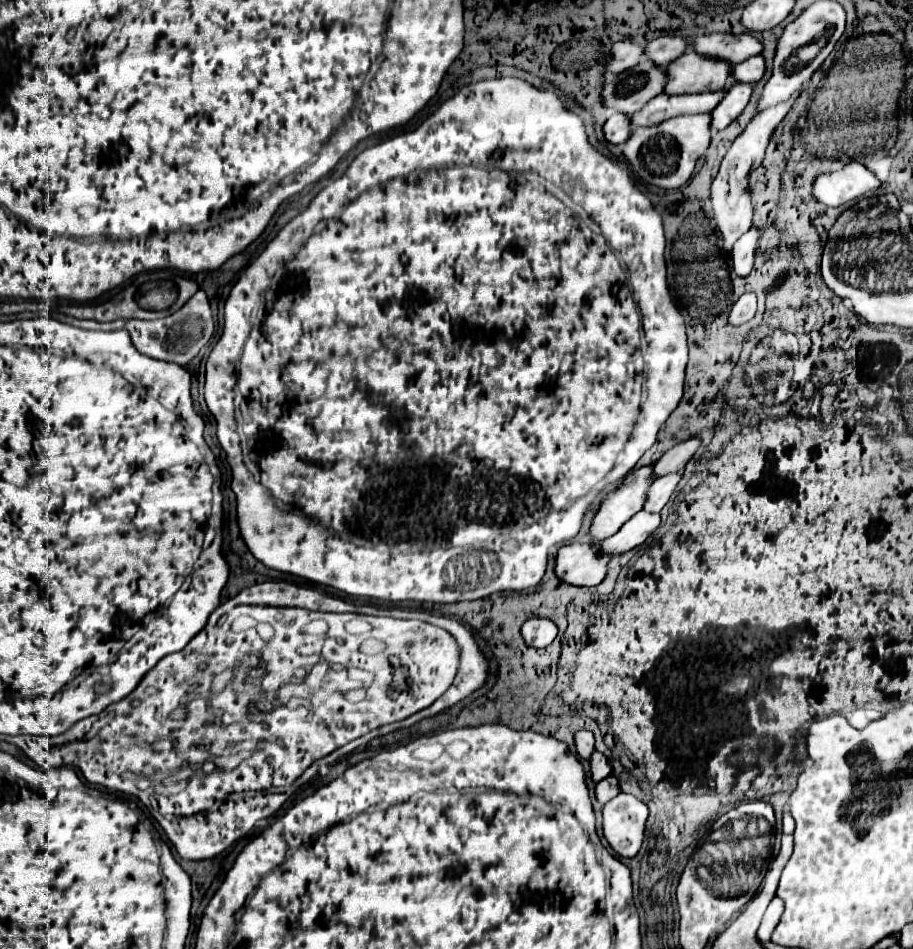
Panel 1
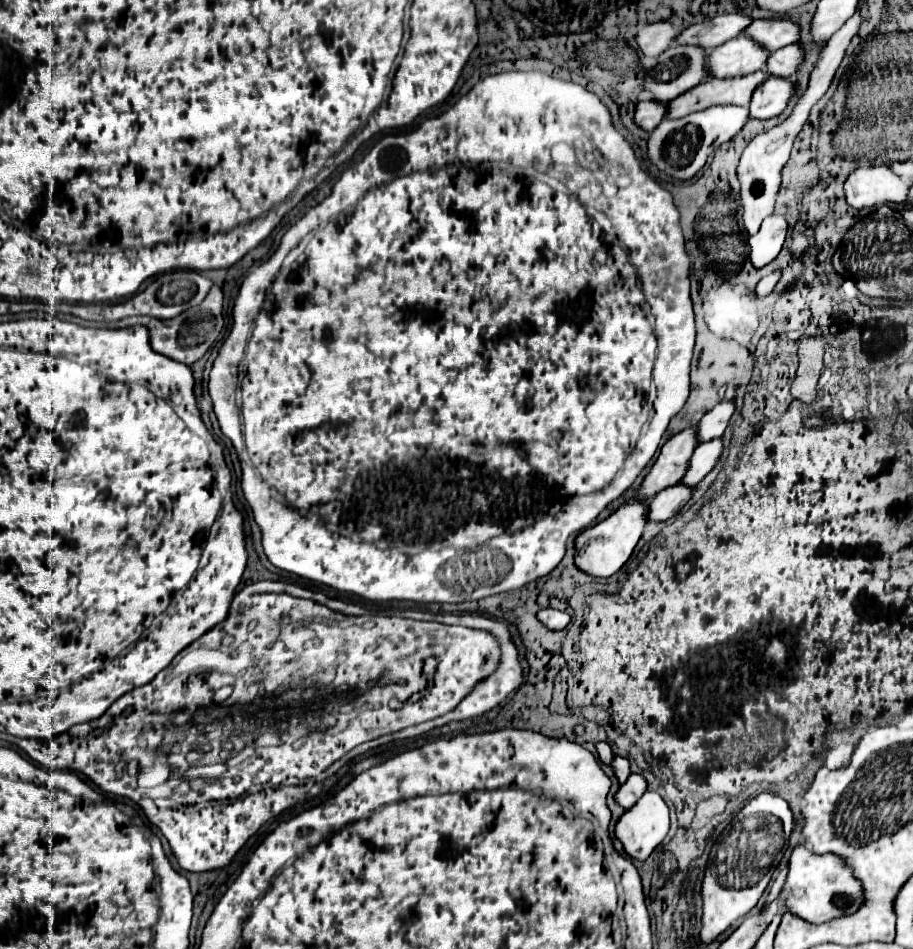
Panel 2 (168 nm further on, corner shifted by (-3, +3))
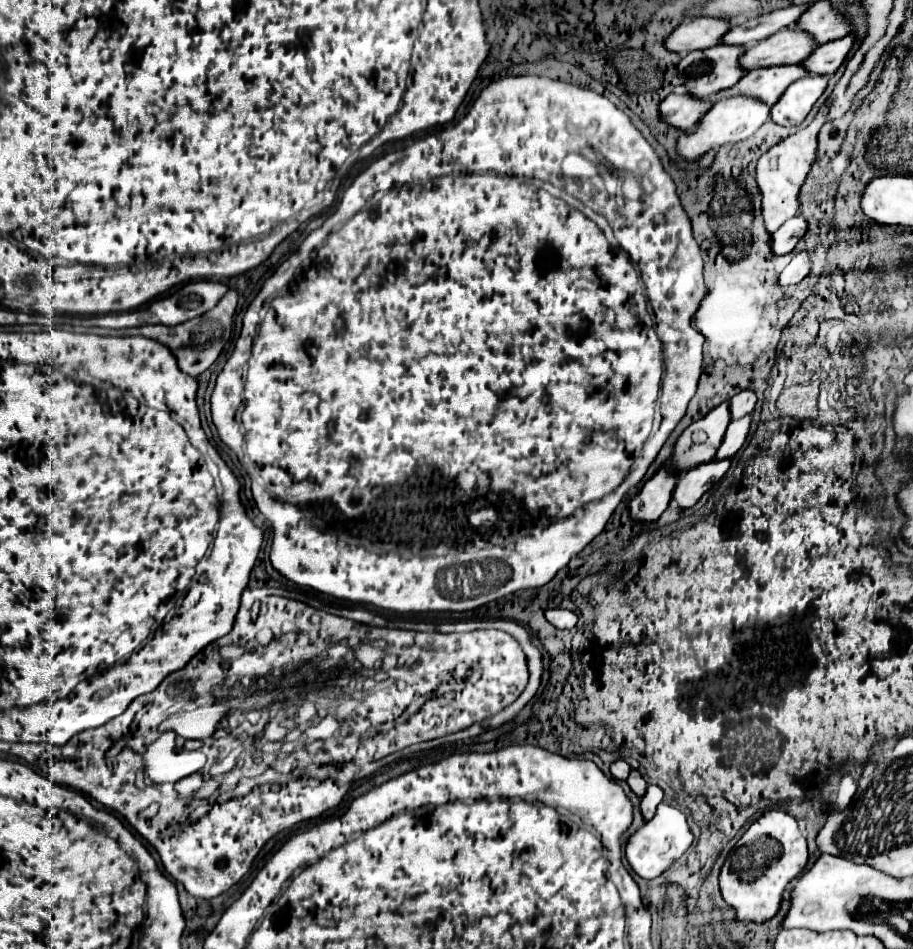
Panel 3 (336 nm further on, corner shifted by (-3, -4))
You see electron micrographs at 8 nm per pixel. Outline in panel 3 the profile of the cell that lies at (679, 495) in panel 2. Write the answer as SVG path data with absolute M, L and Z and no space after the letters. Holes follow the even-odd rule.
M713 459L683 473L673 491L673 503L677 503L681 509L693 507L707 489L711 489L717 481L723 479L729 465L731 459Z

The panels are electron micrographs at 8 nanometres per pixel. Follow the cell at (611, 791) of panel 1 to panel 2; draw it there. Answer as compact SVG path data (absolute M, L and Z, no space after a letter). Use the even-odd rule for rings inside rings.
M629 774L627 782L619 786L619 790L615 792L613 798L615 798L615 802L619 806L629 808L631 804L637 802L637 798L645 792L645 788L647 788L647 782L645 782L645 778L641 774Z

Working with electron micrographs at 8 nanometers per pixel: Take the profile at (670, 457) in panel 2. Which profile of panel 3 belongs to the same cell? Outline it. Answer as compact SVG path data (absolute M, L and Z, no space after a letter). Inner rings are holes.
M723 401L721 405L711 409L703 419L689 425L681 433L671 457L671 465L675 465L675 471L683 475L687 469L703 461L711 461L725 437L729 423L729 401Z

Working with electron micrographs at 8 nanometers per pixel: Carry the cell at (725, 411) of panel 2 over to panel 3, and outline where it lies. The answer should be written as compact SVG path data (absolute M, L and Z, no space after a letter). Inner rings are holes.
M745 389L741 393L737 393L731 399L731 417L743 417L743 413L751 413L755 409L757 403L757 393L751 389Z

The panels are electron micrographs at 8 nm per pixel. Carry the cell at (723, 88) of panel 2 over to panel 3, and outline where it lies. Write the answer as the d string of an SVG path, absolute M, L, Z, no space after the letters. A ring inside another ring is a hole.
M773 65L773 67L759 67L753 69L735 89L727 89L725 93L715 93L715 99L725 97L727 93L755 93L755 97L763 97L769 105L775 105L785 89L801 79L807 77L809 71L803 65Z

